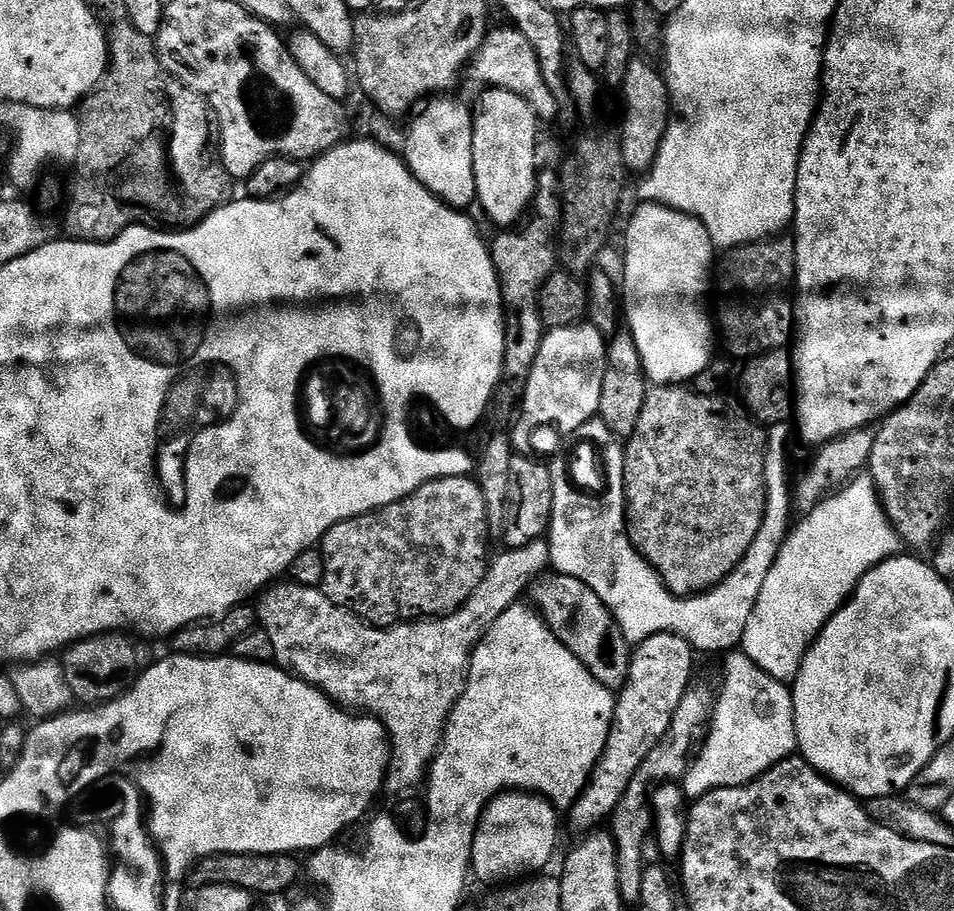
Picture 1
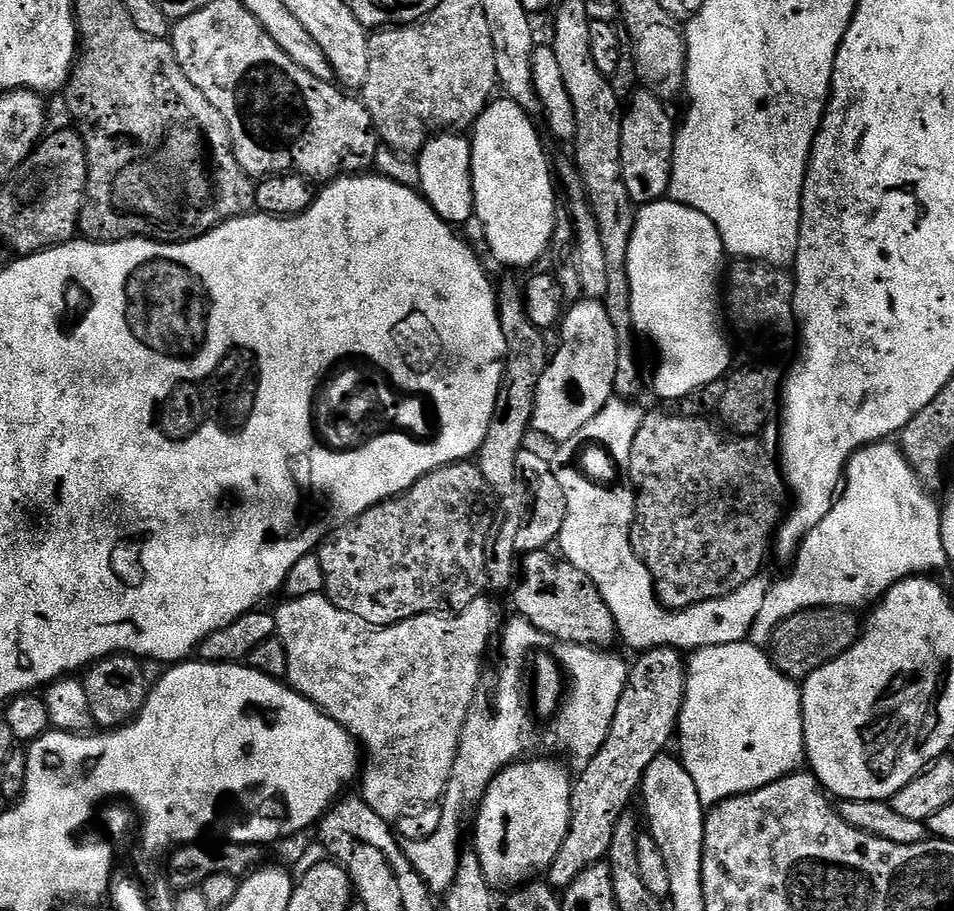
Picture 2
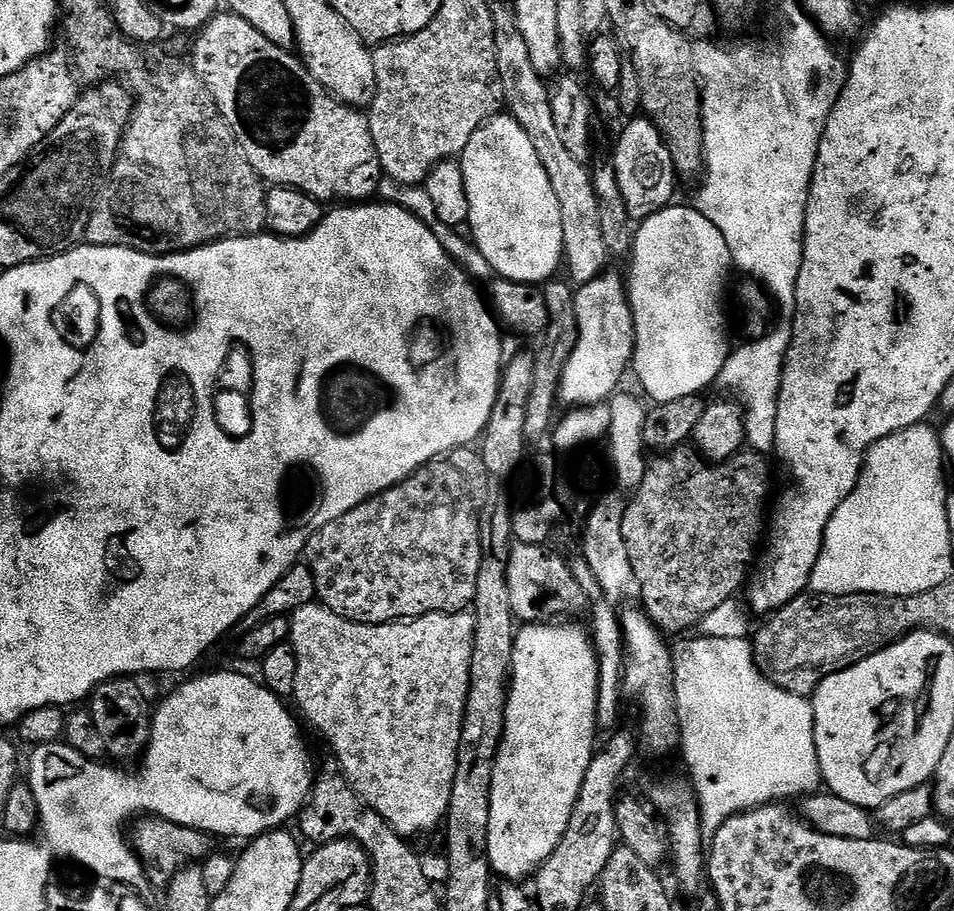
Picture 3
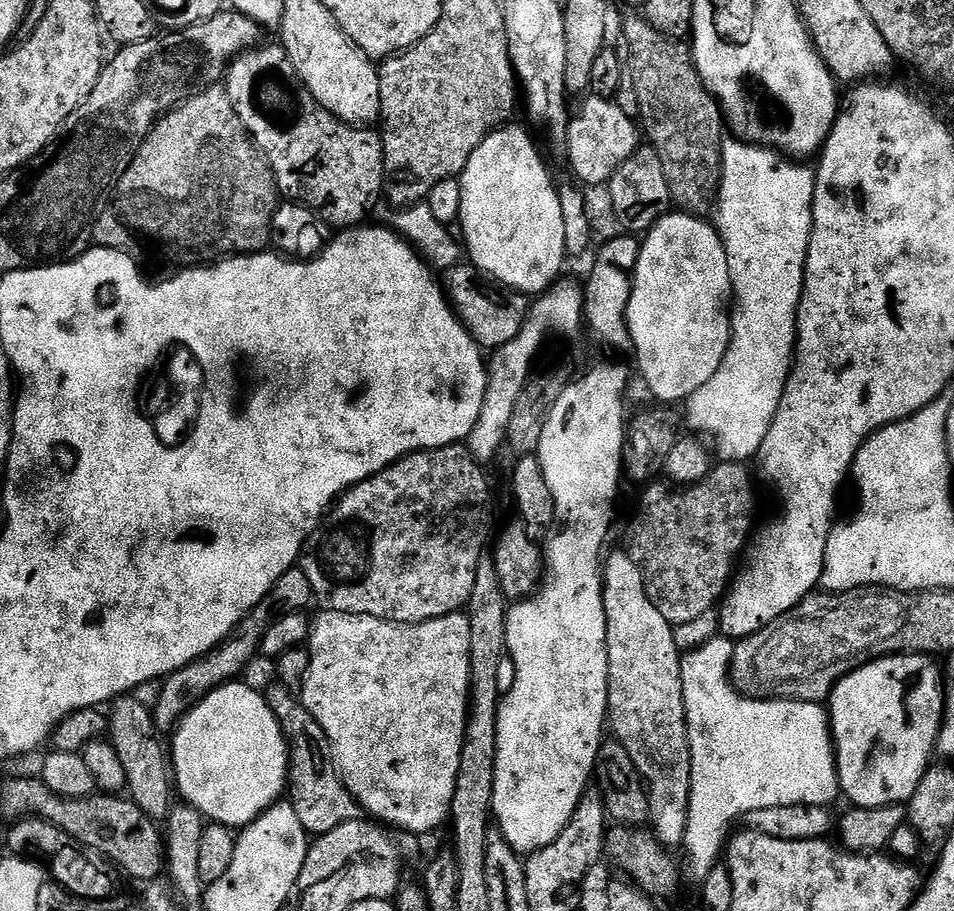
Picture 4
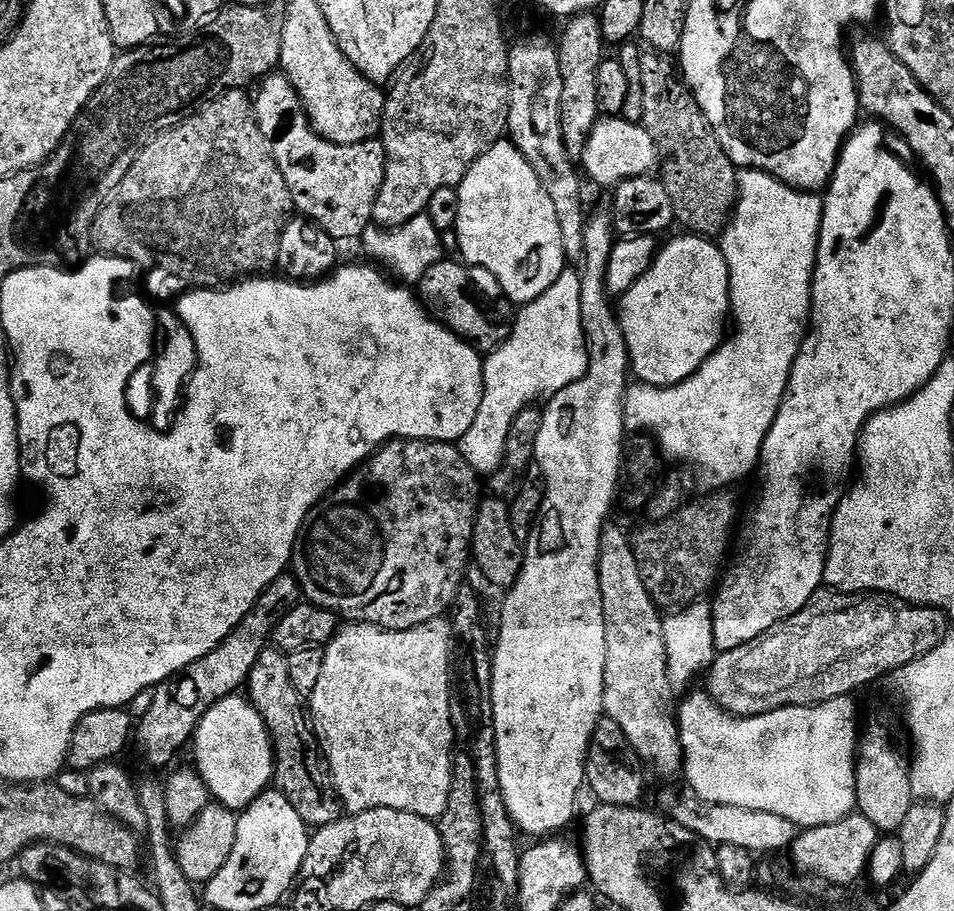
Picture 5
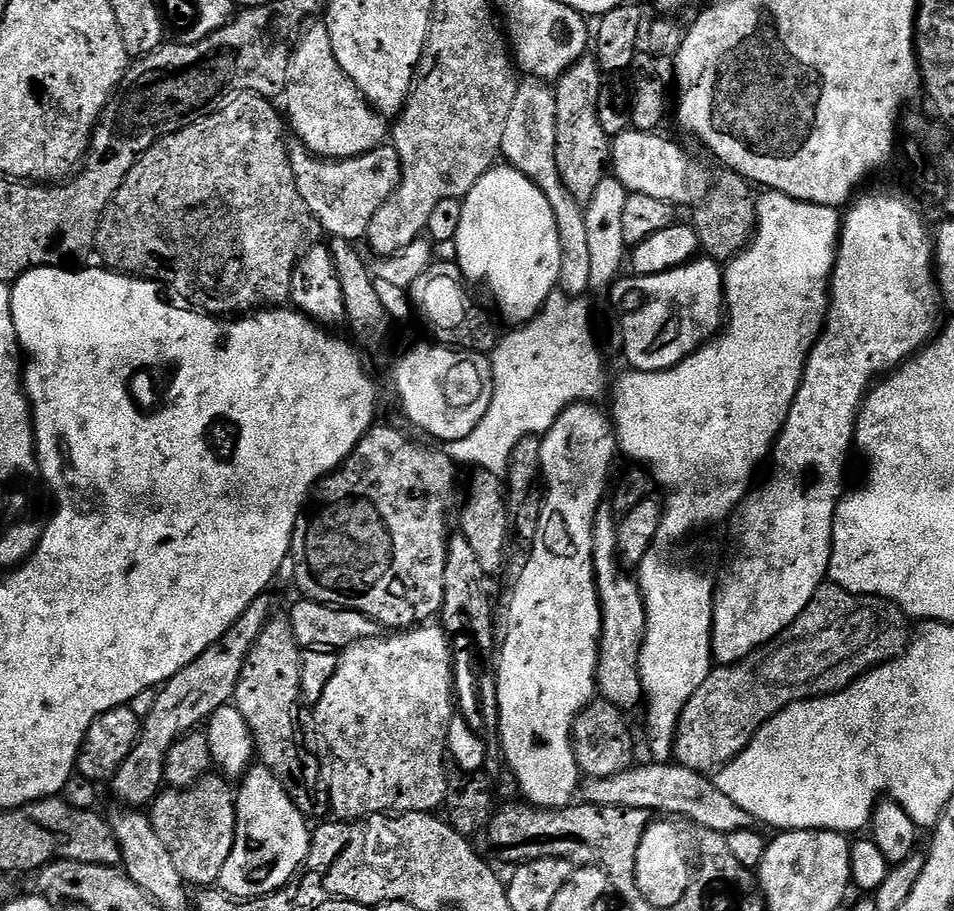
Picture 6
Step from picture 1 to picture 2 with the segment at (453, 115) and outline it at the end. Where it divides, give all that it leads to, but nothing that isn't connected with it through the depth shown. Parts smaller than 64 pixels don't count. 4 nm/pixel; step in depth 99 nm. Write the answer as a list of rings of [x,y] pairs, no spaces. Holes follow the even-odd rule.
[[[448,130],[433,135],[418,153],[421,180],[419,191],[438,218],[453,226],[473,219],[476,211],[472,189],[472,142],[467,135]]]

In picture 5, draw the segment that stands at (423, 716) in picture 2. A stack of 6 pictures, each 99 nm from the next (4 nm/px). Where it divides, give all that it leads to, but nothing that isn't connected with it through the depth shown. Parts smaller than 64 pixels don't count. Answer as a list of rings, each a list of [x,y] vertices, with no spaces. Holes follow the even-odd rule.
[[[447,619],[431,620],[417,628],[391,632],[373,624],[352,622],[349,628],[341,627],[336,636],[324,648],[322,675],[314,694],[310,697],[310,727],[316,733],[316,743],[326,761],[326,772],[332,775],[332,784],[336,787],[335,795],[349,813],[365,812],[375,808],[389,808],[413,812],[433,822],[439,821],[442,810],[450,798],[452,781],[452,743],[456,740],[456,728],[452,725],[452,644],[454,635],[451,623]]]

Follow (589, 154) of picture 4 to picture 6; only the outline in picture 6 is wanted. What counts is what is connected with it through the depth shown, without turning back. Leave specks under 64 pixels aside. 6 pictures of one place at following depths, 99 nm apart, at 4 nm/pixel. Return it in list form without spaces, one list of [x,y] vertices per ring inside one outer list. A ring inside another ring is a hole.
[[[625,130],[610,144],[610,172],[630,194],[646,194],[646,198],[656,198],[673,206],[693,203],[696,188],[692,179],[696,172],[687,154],[672,140],[656,132]]]

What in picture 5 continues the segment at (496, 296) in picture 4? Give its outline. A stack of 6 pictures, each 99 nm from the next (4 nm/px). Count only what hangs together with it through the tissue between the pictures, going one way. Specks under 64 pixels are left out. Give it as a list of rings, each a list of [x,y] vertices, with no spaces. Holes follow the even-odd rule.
[[[444,258],[440,263],[431,266],[429,272],[418,283],[419,299],[444,327],[472,345],[477,352],[494,352],[512,335],[513,309],[507,303],[491,304],[486,297],[479,296],[472,289],[472,280],[468,277],[469,269],[463,263],[460,264],[455,264],[450,258]]]

